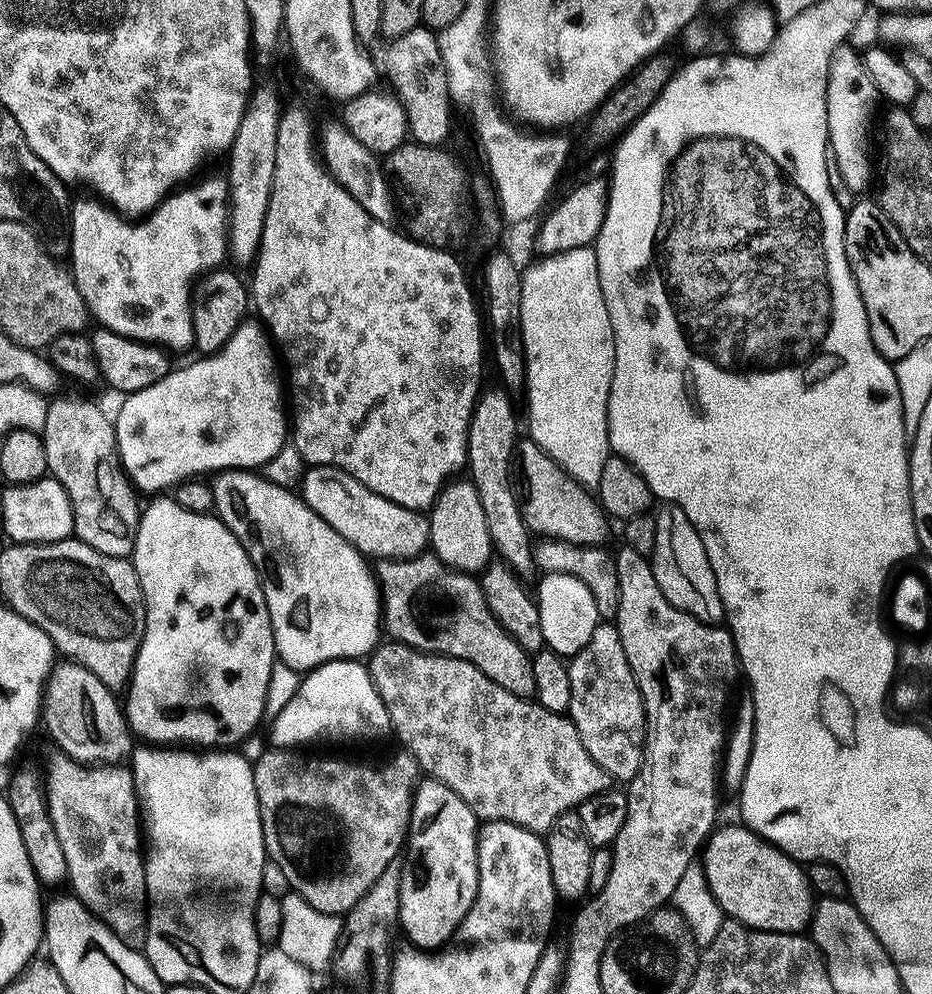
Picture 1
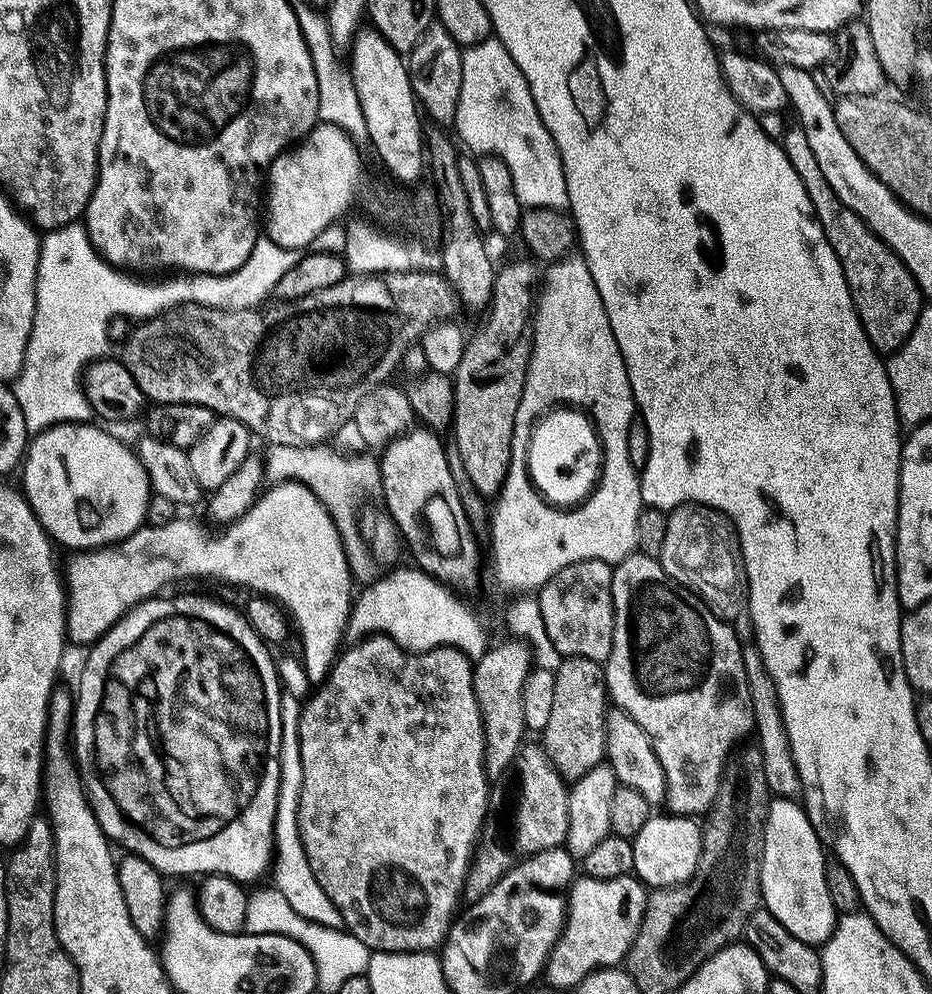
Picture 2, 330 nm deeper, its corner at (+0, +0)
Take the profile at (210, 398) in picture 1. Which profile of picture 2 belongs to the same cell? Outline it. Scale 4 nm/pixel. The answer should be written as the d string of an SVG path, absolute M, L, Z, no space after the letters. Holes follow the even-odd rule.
M91 423L59 424L57 428L39 433L29 443L22 465L22 491L28 497L28 504L39 518L40 525L61 549L97 550L119 545L145 527L148 507L154 499L151 478L137 453L131 447L128 449L122 441L115 440L110 433L92 427Z

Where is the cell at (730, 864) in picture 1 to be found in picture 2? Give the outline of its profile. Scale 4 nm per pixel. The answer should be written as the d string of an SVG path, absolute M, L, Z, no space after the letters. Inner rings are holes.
M671 814L653 815L631 841L634 875L649 889L675 888L687 884L700 869L702 828L695 819Z

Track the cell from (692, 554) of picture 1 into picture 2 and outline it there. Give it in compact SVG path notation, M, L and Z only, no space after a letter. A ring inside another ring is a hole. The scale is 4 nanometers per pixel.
M681 504L667 517L665 548L658 558L664 565L666 574L676 584L683 586L687 592L700 597L720 620L735 621L735 616L745 611L746 596L742 591L742 564L738 559L738 540L734 535L734 528L726 519L724 513L714 508L707 508L704 504Z

